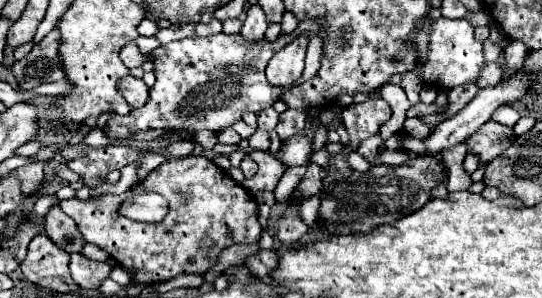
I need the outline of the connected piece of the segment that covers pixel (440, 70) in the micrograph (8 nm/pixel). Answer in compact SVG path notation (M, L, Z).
M437 19L431 25L429 59L423 65L423 83L435 89L453 89L479 77L483 65L483 45L473 37L473 25L467 19Z

